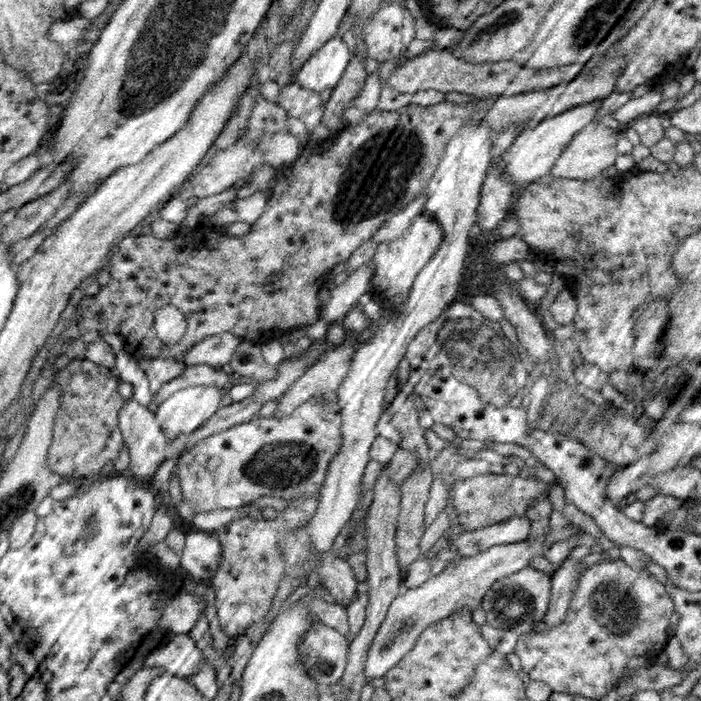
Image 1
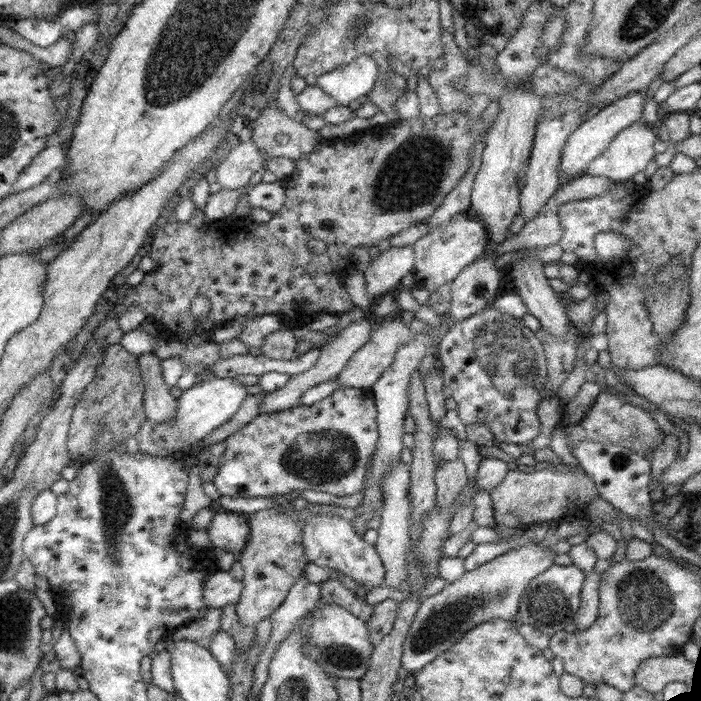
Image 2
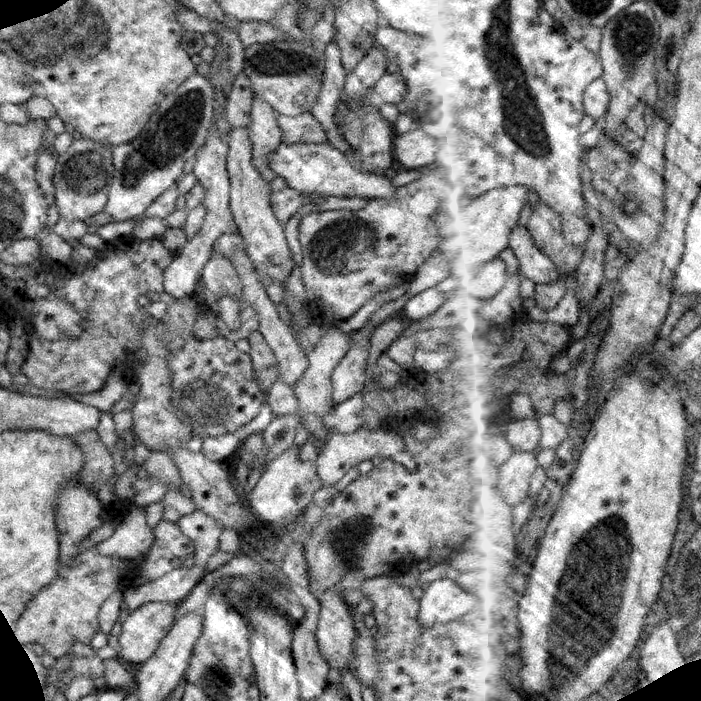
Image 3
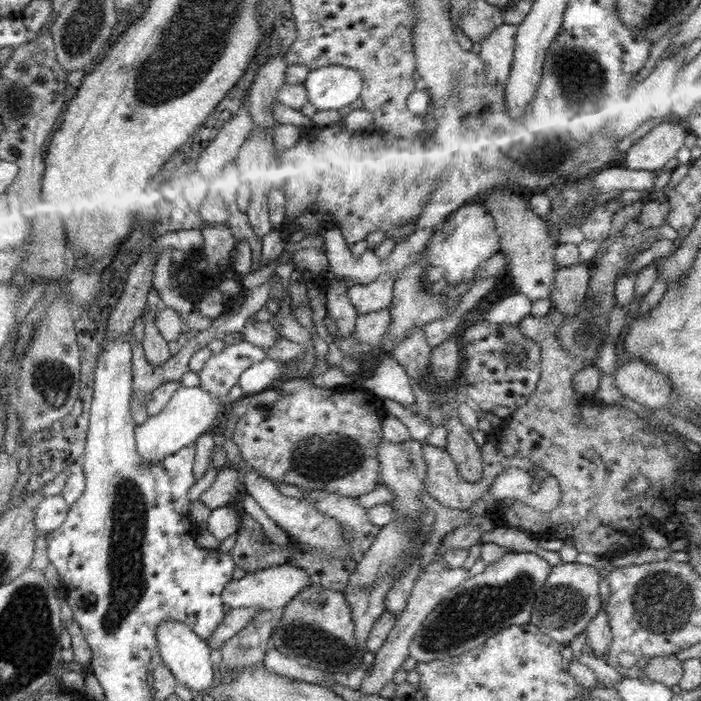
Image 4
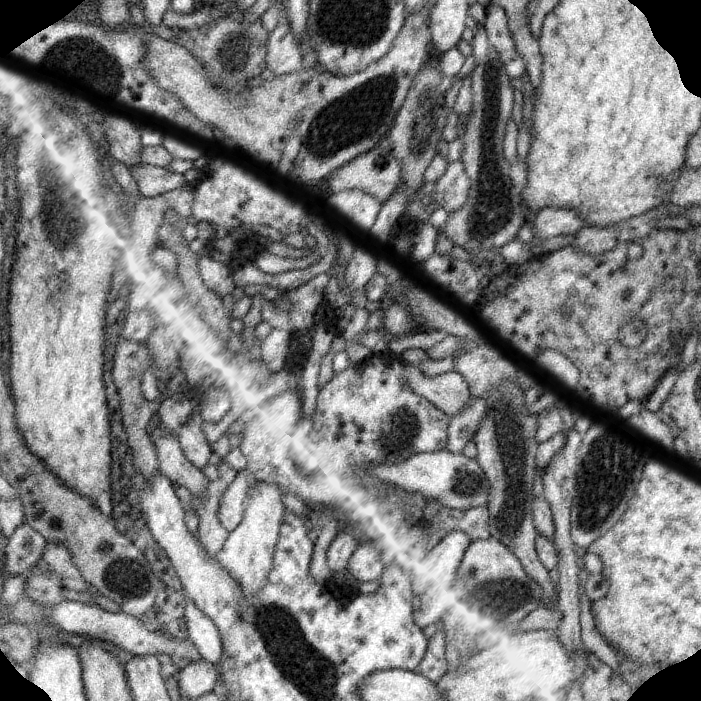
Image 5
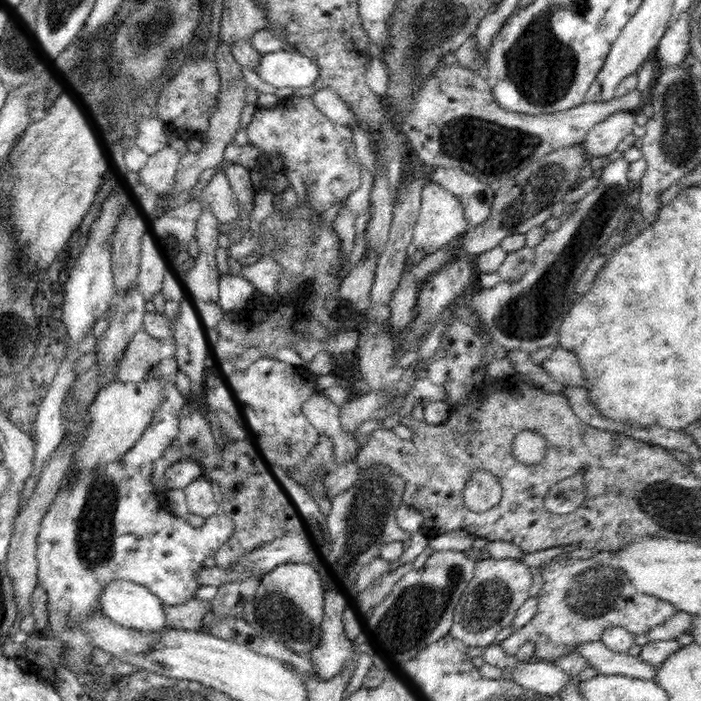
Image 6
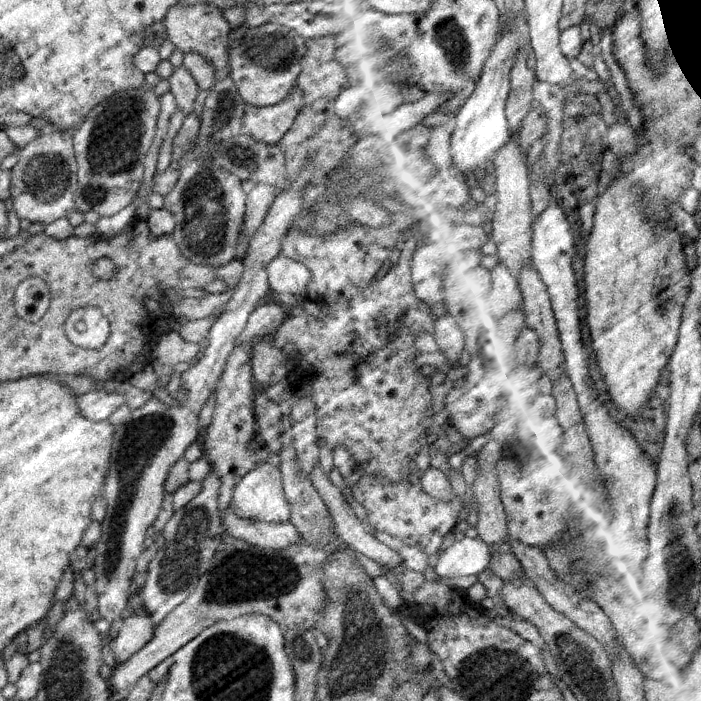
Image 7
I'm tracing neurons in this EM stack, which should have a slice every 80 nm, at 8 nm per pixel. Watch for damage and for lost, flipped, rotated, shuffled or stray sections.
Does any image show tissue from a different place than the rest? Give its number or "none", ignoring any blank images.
none

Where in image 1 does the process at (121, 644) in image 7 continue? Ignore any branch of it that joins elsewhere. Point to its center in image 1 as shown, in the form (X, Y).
(594, 149)

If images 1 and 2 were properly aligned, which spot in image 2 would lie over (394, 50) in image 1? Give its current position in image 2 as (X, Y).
(435, 56)

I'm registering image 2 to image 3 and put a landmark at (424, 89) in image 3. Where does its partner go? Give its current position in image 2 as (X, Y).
(201, 583)

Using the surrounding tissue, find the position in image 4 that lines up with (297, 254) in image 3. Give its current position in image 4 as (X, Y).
(379, 462)

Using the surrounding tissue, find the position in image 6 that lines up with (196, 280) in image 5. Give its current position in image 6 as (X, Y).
(211, 183)

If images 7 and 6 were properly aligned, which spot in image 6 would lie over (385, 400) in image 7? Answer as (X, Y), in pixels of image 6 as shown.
(287, 253)

